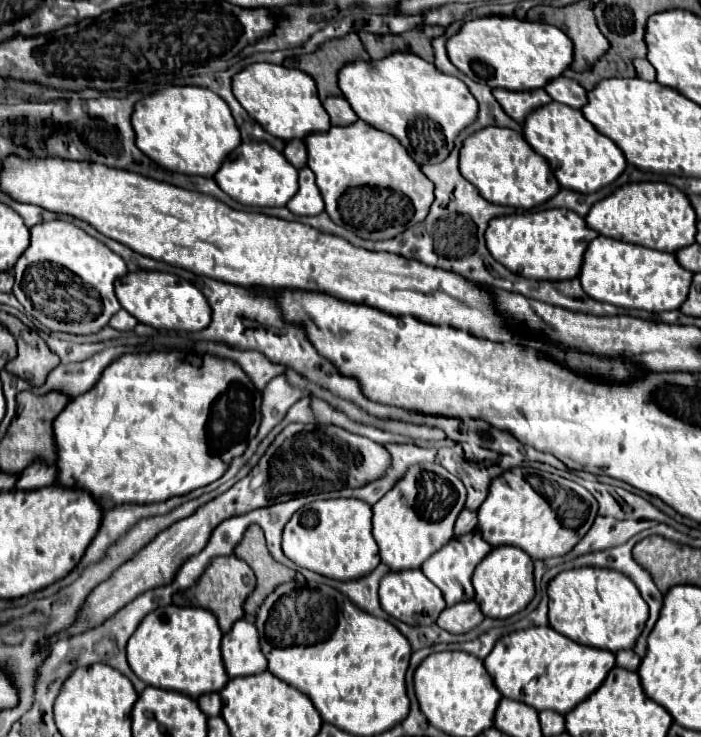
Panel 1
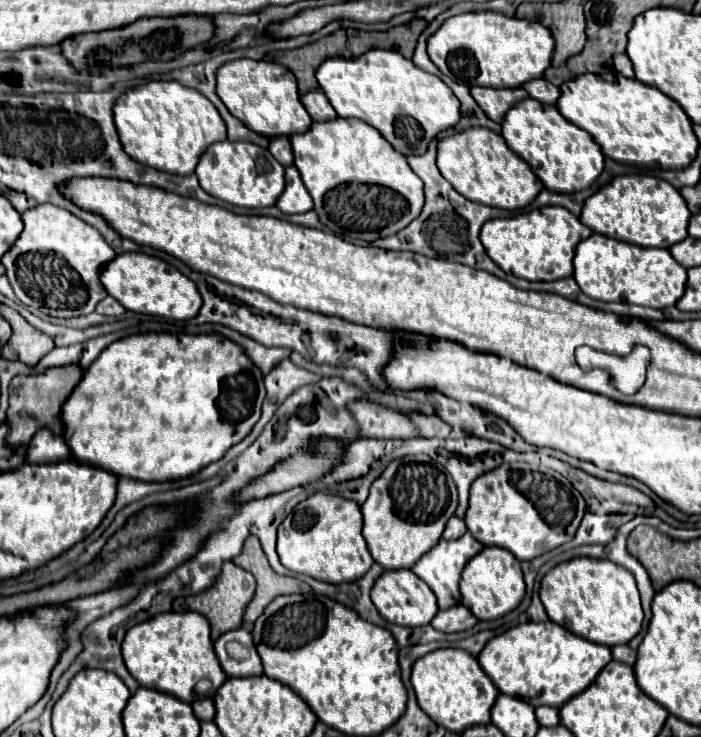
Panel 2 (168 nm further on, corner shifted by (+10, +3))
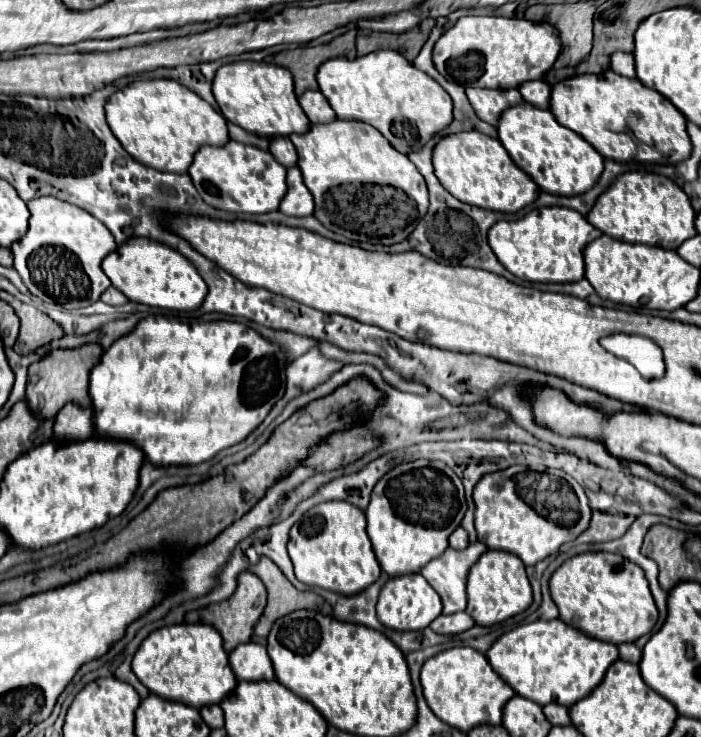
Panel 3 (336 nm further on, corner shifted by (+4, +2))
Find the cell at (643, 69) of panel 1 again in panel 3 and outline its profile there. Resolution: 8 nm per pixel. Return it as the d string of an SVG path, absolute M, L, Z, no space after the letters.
M613 53L611 55L611 69L623 77L635 77L635 61L631 53Z

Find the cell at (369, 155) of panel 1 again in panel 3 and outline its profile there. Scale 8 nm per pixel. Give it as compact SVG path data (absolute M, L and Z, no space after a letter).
M335 119L323 125L311 125L303 135L289 137L299 155L299 169L303 181L315 199L315 217L329 231L347 237L349 241L367 241L373 245L393 245L405 241L415 225L423 219L429 207L429 195L423 175L407 159L407 155L395 151L389 141L371 125L361 121Z

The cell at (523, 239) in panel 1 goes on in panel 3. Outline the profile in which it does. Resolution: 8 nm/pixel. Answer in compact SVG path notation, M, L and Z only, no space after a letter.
M569 207L533 209L519 221L499 221L489 229L489 247L515 277L533 283L575 283L585 277L583 249L601 235L581 213Z

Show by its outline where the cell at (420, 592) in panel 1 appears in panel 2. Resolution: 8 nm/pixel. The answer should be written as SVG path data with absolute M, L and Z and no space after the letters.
M387 570L383 572L373 588L371 588L371 600L375 604L375 608L379 610L379 614L391 622L391 624L399 624L399 626L425 626L433 620L433 616L437 614L437 600L435 594L431 592L431 588L411 570Z

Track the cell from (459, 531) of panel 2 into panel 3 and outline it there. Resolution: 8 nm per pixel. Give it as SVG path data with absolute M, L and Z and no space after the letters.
M457 527L451 537L449 537L449 545L453 549L465 549L469 545L469 539L467 539L467 531L463 527Z

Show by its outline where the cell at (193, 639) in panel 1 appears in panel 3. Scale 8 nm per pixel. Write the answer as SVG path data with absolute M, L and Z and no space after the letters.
M203 623L169 625L153 631L133 657L133 673L153 695L191 705L195 709L221 703L237 685L237 677L229 667L219 633L215 633L211 625Z

